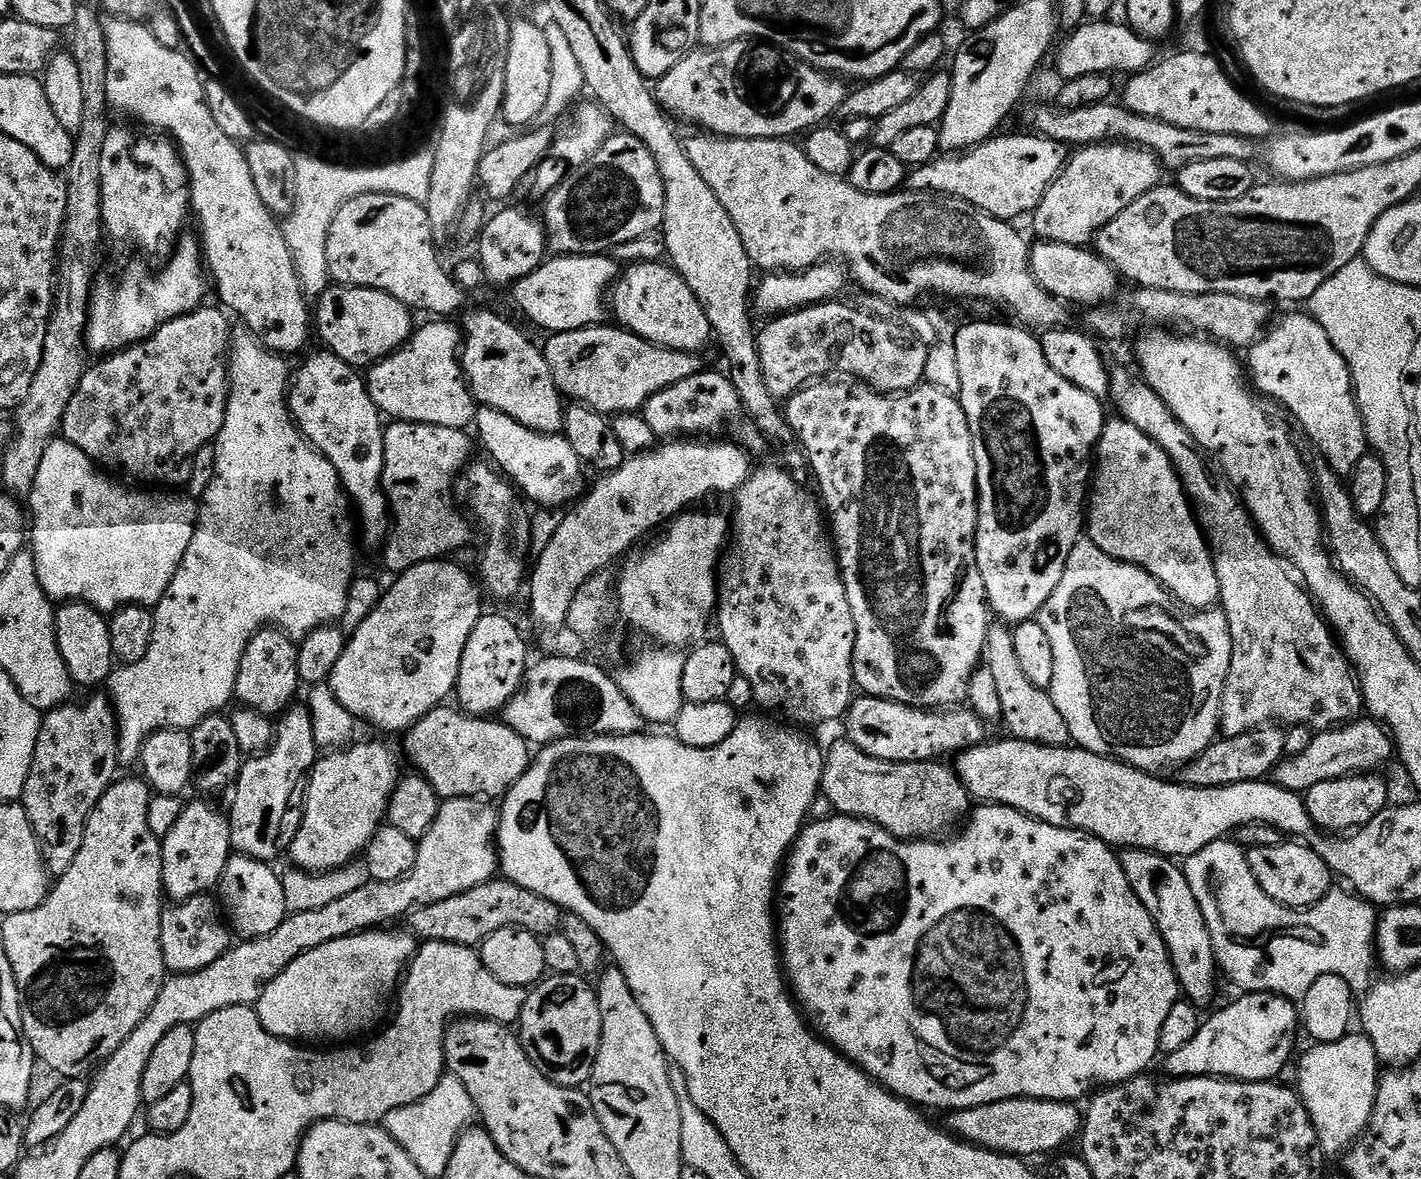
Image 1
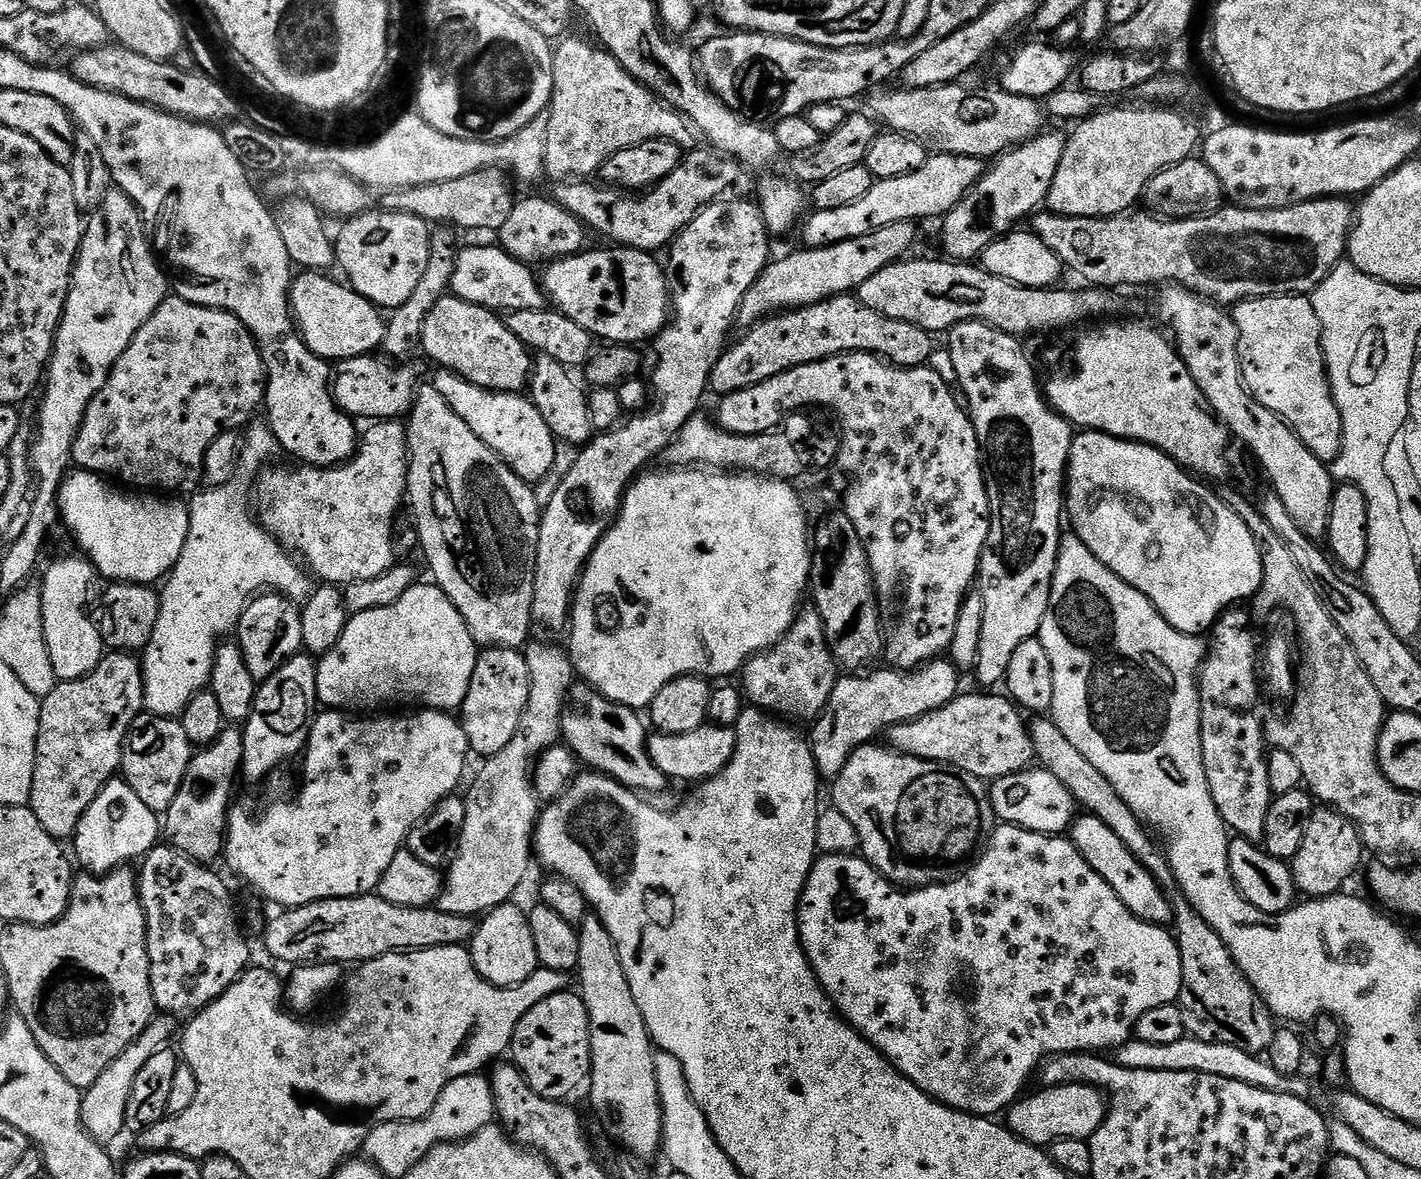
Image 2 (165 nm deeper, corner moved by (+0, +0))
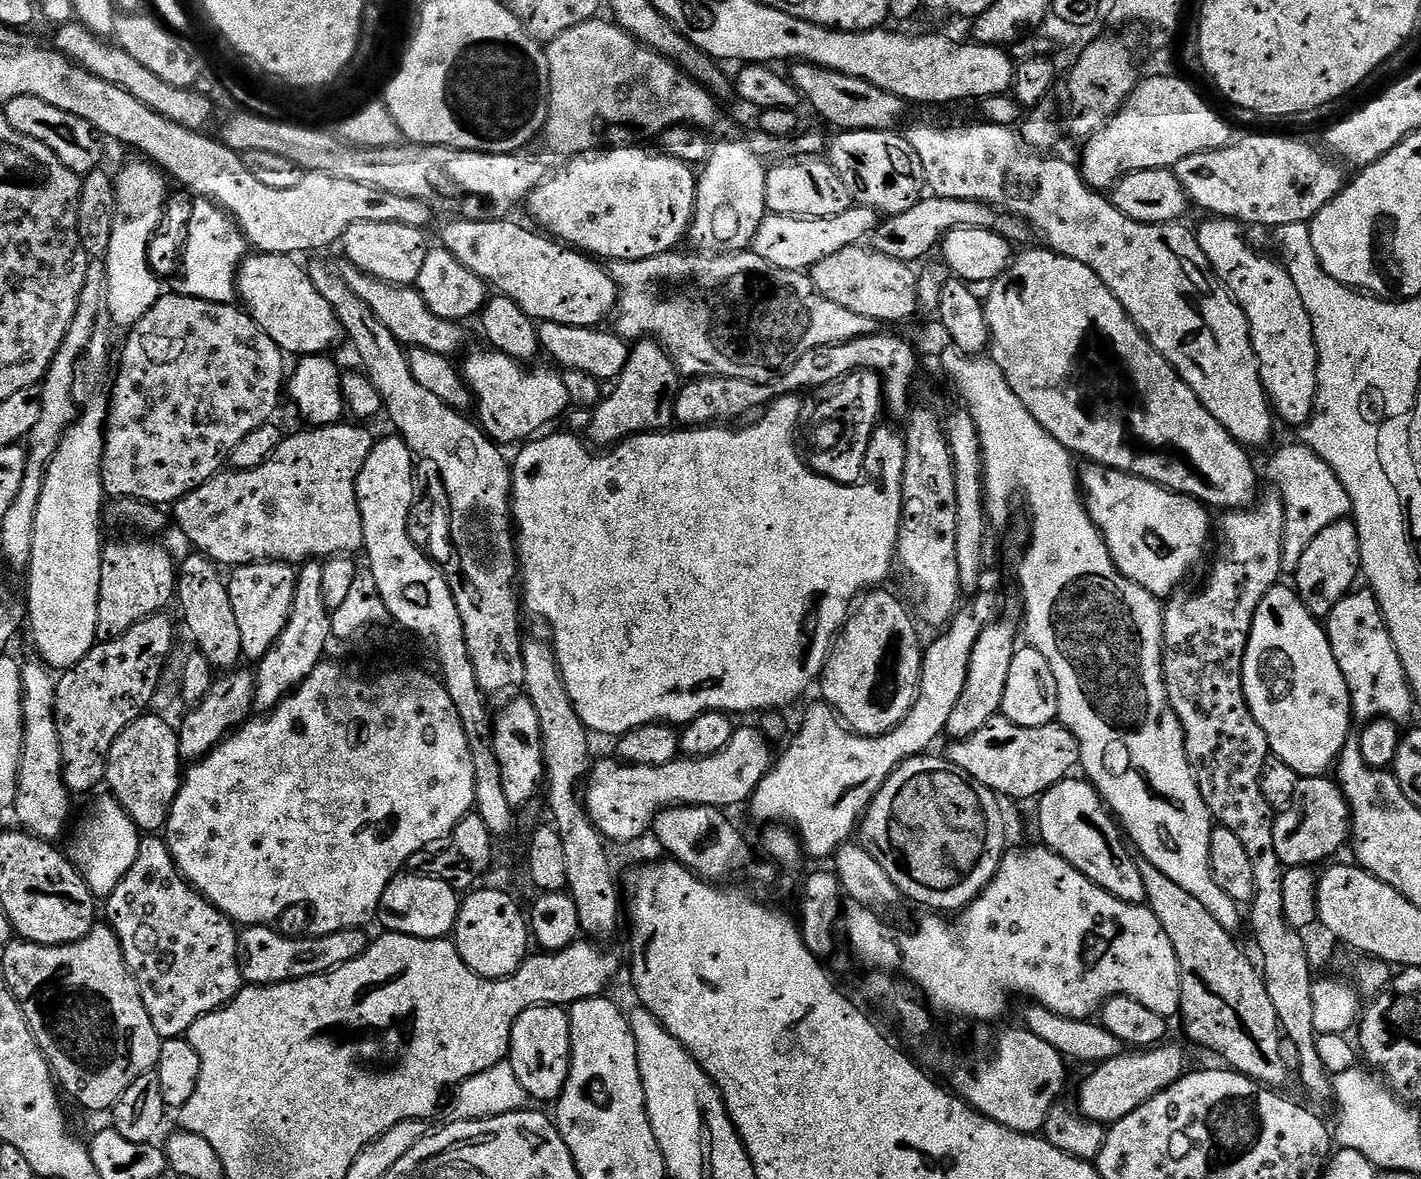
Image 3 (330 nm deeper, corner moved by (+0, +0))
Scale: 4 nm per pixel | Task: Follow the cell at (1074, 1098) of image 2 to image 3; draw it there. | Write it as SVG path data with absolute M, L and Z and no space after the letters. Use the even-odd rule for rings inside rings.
M1171 1042L1147 1050L1128 1050L1106 1062L1095 1065L1080 1086L1078 1111L1087 1120L1111 1126L1126 1114L1134 1114L1138 1106L1150 1102L1162 1090L1169 1088L1175 1080L1185 1075L1189 1067L1184 1052Z

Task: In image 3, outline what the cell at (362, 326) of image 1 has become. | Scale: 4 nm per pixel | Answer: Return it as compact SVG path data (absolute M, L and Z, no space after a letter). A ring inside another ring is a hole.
M252 254L240 265L240 272L236 275L236 290L239 299L248 315L258 322L258 326L289 357L299 358L301 356L318 356L327 353L328 348L335 346L342 340L342 329L330 302L318 294L318 289L314 287L314 282L310 282L308 269L303 263L295 264L297 261L291 256L269 256L267 254Z

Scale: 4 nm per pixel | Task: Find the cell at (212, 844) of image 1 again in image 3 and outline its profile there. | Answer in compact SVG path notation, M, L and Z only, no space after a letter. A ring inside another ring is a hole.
M228 670L217 675L210 690L198 703L187 709L184 721L178 724L176 737L181 761L199 762L210 755L223 740L227 740L242 724L247 724L254 712L256 681L253 673Z

